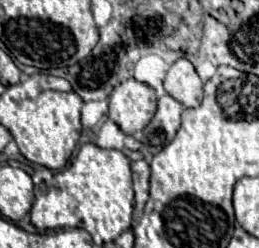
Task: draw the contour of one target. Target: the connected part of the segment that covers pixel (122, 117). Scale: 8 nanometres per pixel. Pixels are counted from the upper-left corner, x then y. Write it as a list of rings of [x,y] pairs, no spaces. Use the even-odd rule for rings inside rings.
[[[133,78],[121,82],[109,96],[107,118],[113,120],[125,134],[141,132],[153,118],[157,108],[155,90]]]

